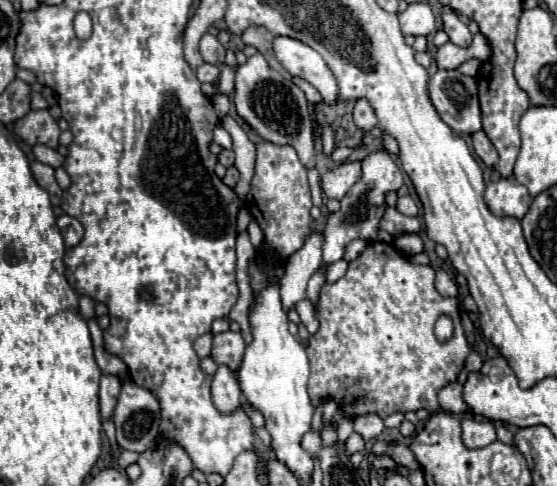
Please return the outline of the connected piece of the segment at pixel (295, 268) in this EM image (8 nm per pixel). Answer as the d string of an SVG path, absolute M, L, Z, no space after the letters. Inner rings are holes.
M310 233L302 249L286 259L286 273L280 281L280 293L284 309L296 307L298 301L306 299L306 283L318 271L322 263L322 235Z

